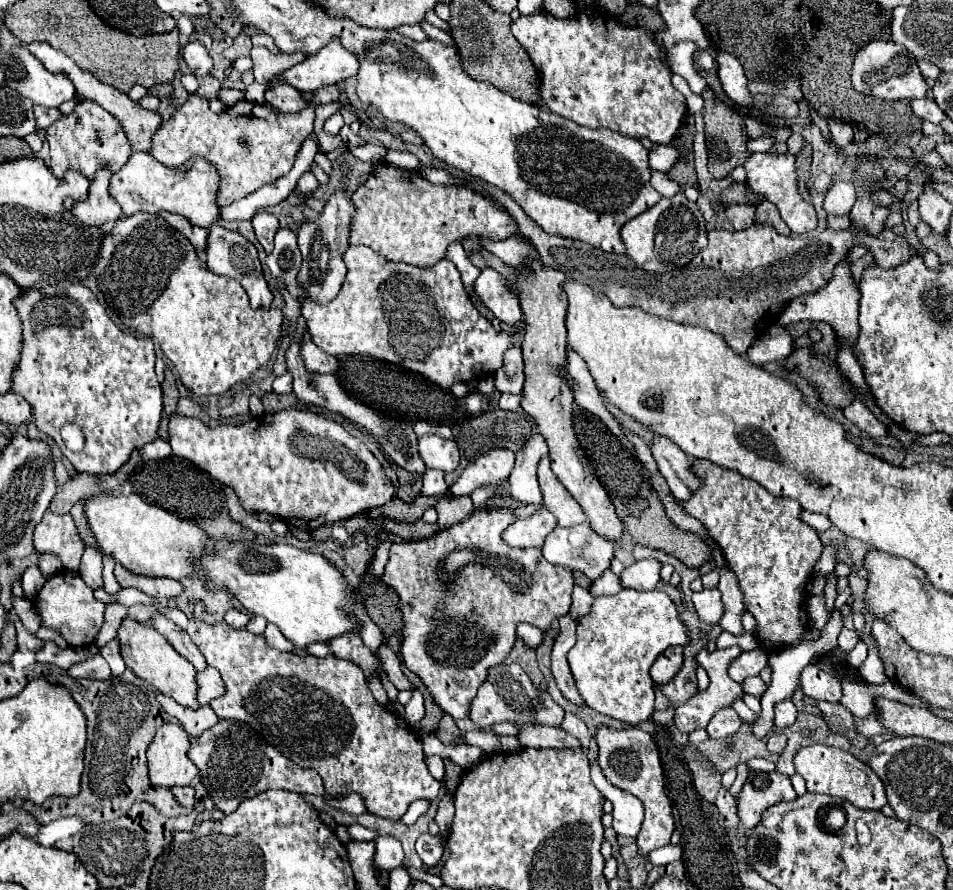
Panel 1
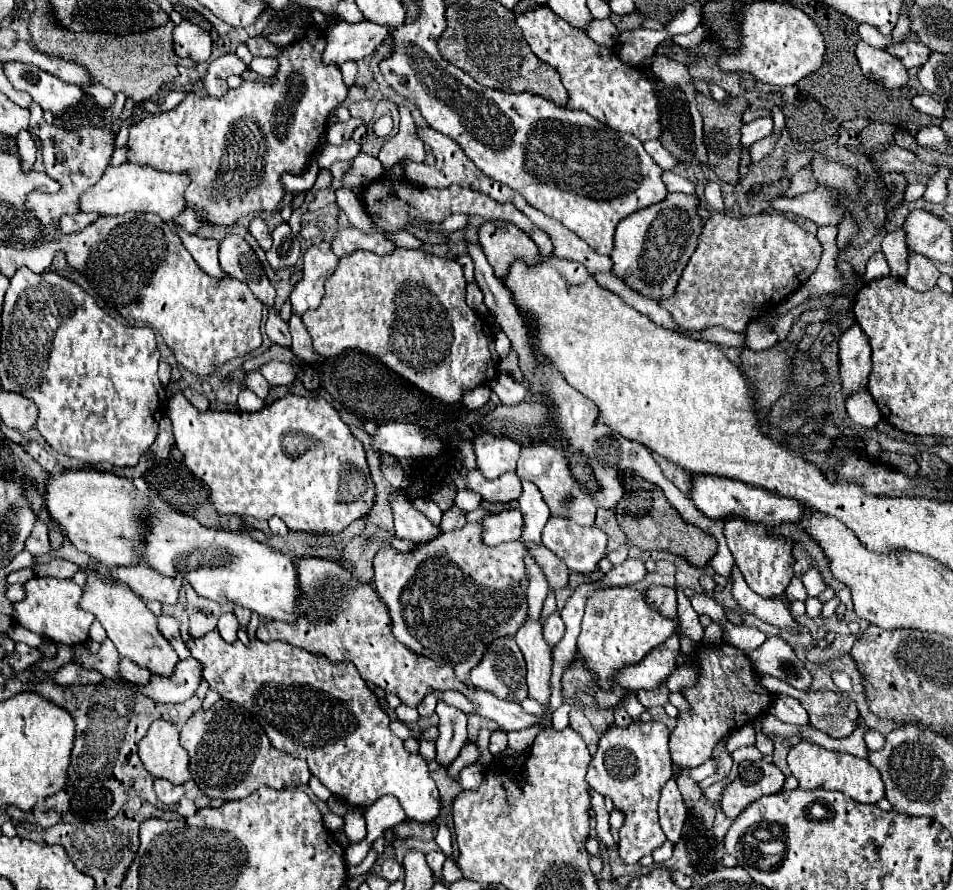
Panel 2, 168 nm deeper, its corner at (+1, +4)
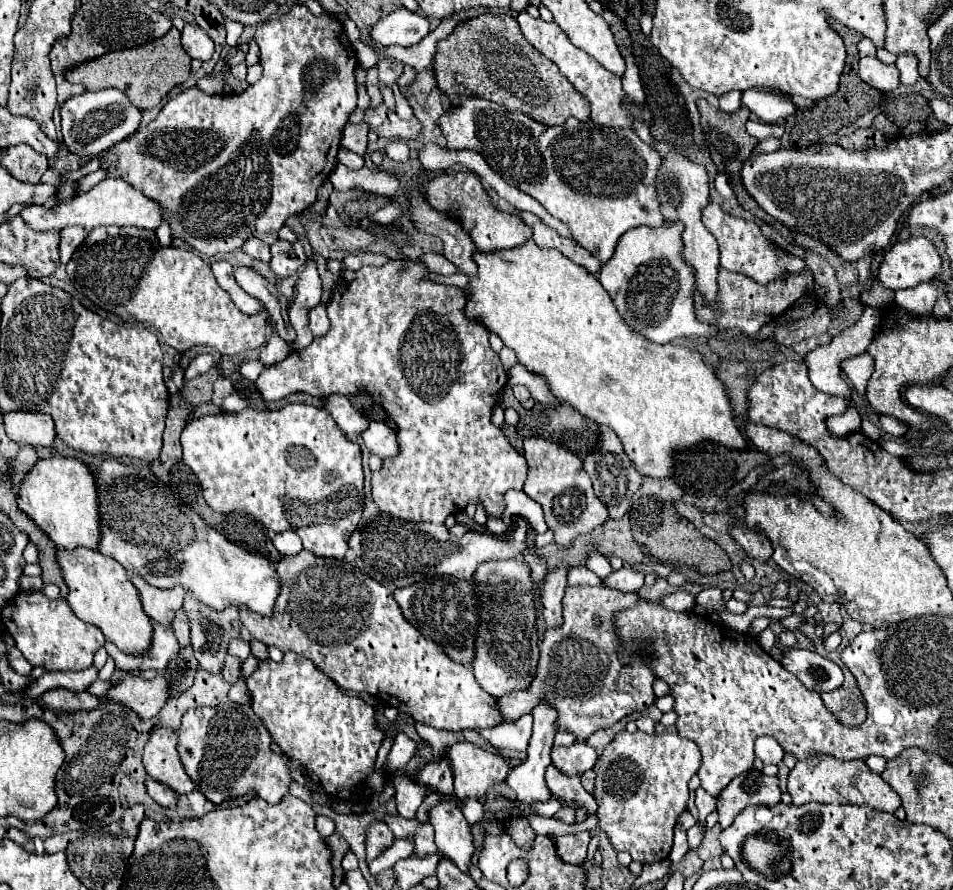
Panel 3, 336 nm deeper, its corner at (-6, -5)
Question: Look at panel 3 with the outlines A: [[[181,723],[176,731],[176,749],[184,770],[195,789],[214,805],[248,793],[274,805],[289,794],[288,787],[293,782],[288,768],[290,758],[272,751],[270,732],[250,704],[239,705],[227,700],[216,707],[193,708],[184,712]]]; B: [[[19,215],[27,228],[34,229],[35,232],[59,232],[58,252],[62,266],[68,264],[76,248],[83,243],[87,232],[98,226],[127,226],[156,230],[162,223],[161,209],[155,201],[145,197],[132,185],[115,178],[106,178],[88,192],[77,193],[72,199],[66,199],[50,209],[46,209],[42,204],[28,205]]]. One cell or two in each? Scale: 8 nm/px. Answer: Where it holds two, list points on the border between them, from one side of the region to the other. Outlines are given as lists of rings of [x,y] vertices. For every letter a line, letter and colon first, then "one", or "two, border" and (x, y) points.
A: one
B: two, border (59, 232), (64, 227), (73, 226), (81, 227), (86, 232)

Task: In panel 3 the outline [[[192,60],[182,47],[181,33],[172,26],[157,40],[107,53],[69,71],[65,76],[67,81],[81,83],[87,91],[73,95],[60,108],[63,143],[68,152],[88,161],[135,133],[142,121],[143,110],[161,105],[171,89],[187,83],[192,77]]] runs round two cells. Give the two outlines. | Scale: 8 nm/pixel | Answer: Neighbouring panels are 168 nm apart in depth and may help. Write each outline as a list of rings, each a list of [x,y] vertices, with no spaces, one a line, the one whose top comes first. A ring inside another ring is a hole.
[[[172,26],[166,35],[157,40],[131,49],[107,53],[97,60],[78,65],[65,78],[70,83],[81,83],[88,91],[118,88],[126,93],[133,105],[137,105],[140,110],[148,110],[161,105],[171,89],[187,83],[188,78],[192,77],[192,60],[182,47],[181,33]]]
[[[118,88],[87,90],[73,95],[60,108],[63,143],[70,154],[77,155],[82,161],[88,161],[90,157],[96,157],[117,141],[135,133],[142,121],[142,112]]]

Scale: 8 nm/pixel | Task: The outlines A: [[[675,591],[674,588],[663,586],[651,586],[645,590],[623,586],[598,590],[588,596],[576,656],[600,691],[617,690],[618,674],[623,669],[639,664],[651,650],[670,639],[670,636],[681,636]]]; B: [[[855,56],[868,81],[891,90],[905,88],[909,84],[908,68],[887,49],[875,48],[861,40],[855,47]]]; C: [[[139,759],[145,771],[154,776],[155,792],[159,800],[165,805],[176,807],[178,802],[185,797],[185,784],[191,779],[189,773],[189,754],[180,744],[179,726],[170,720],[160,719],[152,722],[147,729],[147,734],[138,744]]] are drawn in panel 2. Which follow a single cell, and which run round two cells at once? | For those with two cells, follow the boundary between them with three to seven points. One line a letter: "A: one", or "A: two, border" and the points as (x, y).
A: two, border (646, 589), (645, 594), (647, 598), (663, 614), (675, 614)
B: one
C: two, border (154, 779), (164, 778), (172, 783), (182, 785)

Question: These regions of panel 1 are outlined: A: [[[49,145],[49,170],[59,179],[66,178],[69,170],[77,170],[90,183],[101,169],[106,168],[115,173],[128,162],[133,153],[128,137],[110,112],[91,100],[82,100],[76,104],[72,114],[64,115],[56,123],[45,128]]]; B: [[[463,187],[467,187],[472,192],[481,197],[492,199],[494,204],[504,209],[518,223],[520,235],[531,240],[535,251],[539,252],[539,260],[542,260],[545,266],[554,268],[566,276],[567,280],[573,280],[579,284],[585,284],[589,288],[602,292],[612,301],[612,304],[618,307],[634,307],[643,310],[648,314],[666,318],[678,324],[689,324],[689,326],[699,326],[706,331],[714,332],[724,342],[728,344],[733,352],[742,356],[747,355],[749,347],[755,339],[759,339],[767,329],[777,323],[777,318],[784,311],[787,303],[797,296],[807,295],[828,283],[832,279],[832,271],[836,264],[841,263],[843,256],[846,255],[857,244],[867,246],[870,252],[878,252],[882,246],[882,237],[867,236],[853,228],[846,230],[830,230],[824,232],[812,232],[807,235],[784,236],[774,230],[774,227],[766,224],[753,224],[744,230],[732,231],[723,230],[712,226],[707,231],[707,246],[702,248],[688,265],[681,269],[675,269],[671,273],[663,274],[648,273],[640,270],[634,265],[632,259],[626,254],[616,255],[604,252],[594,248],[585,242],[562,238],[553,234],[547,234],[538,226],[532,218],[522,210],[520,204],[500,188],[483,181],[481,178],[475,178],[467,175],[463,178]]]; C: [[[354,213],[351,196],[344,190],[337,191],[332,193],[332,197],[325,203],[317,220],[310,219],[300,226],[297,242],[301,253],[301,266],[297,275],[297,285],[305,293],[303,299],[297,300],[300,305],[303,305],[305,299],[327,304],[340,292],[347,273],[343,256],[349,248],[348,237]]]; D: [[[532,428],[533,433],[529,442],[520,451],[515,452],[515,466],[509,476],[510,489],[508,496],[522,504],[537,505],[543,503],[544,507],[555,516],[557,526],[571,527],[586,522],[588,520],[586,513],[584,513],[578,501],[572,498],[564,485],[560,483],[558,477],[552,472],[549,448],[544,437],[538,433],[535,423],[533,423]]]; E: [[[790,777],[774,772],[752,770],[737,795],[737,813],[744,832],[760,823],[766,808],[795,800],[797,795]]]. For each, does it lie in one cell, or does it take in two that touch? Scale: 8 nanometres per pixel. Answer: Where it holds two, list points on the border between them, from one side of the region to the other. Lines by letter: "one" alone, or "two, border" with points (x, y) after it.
A: one
B: one
C: one
D: two, border (548, 455), (544, 455), (536, 467), (536, 479), (543, 502)
E: one

